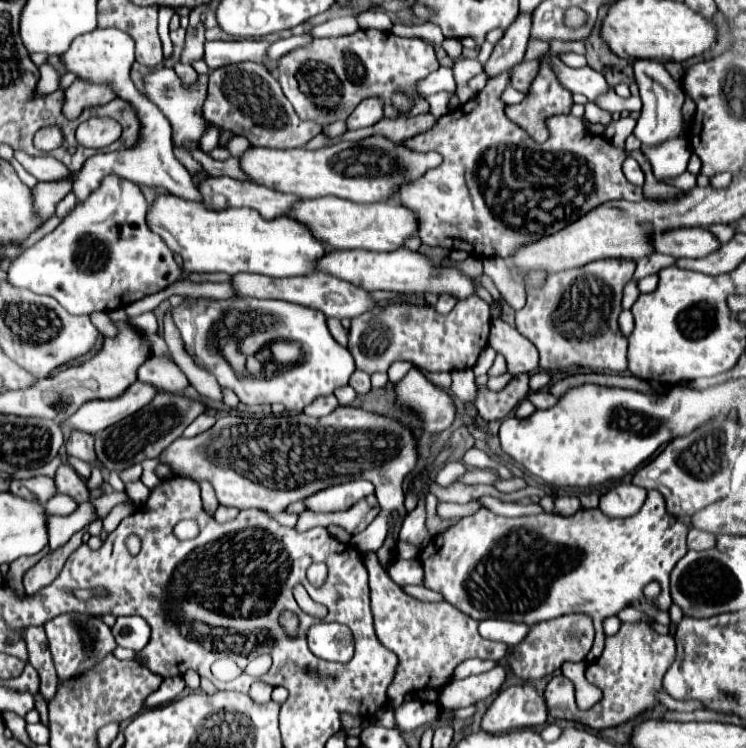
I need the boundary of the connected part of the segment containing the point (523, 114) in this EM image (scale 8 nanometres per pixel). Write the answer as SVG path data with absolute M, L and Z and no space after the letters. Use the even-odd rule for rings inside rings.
M551 42L551 48L549 52L545 52L541 56L541 70L537 74L537 78L533 80L531 88L529 88L529 94L525 96L525 100L521 104L515 104L515 106L507 106L505 112L509 118L513 118L515 124L523 126L531 138L535 142L545 142L547 140L547 128L545 128L545 118L547 116L553 116L553 114L569 114L569 108L573 104L572 94L569 90L565 90L549 62L549 58L561 58L561 54L567 54L567 52L575 52L575 54L585 54L585 44L583 42Z

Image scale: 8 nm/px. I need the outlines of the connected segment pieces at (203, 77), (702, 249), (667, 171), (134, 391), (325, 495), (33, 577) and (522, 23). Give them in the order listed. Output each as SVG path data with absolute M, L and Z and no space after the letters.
M173 68L151 70L149 74L143 76L143 94L149 100L153 100L159 106L159 110L169 118L171 128L173 128L173 142L181 150L187 150L189 142L199 144L201 138L205 136L205 132L211 128L211 122L205 120L205 116L203 116L203 102L205 102L205 94L207 94L207 80L209 80L209 74L199 74L195 84L183 86L183 82L177 78Z
M671 230L655 238L653 246L657 252L673 258L705 258L717 252L723 242L709 230Z
M673 138L653 148L643 150L653 166L653 174L657 180L673 178L687 170L687 162L691 158L691 146L685 138Z
M137 380L119 398L85 402L63 424L69 430L81 430L81 432L87 432L87 434L97 434L97 432L117 424L125 416L131 416L137 410L141 410L145 404L149 404L153 400L155 394L157 394L157 390L153 386Z
M351 480L345 484L329 486L319 490L311 498L305 498L305 508L311 512L341 512L349 510L361 498L373 494L373 484L369 480Z
M83 530L73 534L73 538L61 550L57 550L55 554L43 556L31 570L27 570L23 584L25 584L25 592L29 596L37 594L37 590L41 590L41 588L49 586L57 578L57 574L61 574L61 566L65 566L69 554L73 554L83 544L81 536L83 536Z
M519 14L517 20L509 26L509 30L505 30L505 36L495 44L493 54L485 64L485 72L489 74L489 78L509 70L511 66L523 60L529 42L529 30L531 30L531 16Z

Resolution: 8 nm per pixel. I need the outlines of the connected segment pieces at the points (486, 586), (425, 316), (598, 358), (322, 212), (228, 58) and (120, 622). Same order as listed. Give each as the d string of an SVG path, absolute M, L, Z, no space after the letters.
M657 490L647 492L643 508L629 518L609 518L599 508L581 508L573 516L559 514L531 514L519 518L505 518L493 514L487 508L477 510L469 518L463 518L453 528L445 530L421 552L421 564L425 568L425 586L437 590L447 602L475 620L501 618L533 626L571 612L585 612L595 622L595 638L587 662L595 662L603 652L605 632L603 620L617 616L623 608L633 606L645 598L643 588L651 582L659 582L661 594L653 600L655 608L669 610L669 574L675 564L685 556L689 528L677 518L667 514L665 500Z
M479 296L457 302L455 308L441 316L433 306L377 306L373 312L351 320L349 352L355 358L357 370L367 374L387 372L397 360L407 360L427 372L451 372L473 368L479 354L487 348L491 332L491 308Z
M597 260L581 268L561 270L557 274L551 274L543 288L527 292L527 304L515 314L515 324L517 330L537 346L541 368L565 370L575 364L609 374L623 374L627 370L627 340L619 330L617 318L623 310L621 308L623 288L631 280L633 270L635 270L635 262Z
M325 196L315 200L301 200L293 206L293 216L299 222L305 222L313 236L321 240L331 250L353 250L365 248L375 252L391 252L403 246L411 236L417 236L419 218L413 210L399 204L359 204L353 200L341 200L337 196Z
M231 40L231 42L207 42L205 62L207 66L221 68L237 62L265 62L271 42L267 40Z
M119 616L115 626L111 628L117 646L129 650L143 650L149 642L151 628L141 616Z

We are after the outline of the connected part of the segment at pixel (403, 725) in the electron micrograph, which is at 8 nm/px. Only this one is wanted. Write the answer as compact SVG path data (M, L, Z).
M405 700L393 708L395 724L399 732L415 732L419 726L431 726L437 722L441 706L439 700Z

